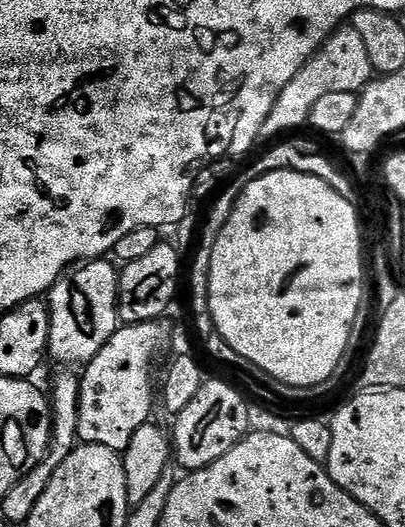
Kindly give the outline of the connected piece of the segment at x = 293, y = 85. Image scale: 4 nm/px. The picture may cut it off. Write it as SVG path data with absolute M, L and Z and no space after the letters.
M341 27L308 59L305 67L301 67L301 71L293 75L289 87L281 91L277 103L273 103L273 111L269 111L269 119L265 119L262 136L275 137L278 133L287 133L290 129L306 126L310 122L311 108L315 106L317 99L340 91L358 94L367 88L372 77L373 70L361 35L357 35L357 31L350 27Z

